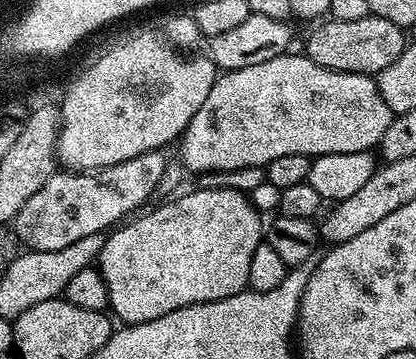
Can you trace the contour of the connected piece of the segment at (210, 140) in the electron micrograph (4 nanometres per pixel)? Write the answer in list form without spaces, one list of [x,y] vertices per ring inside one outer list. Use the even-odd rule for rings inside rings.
[[[285,53],[278,57],[270,57],[270,61],[261,61],[259,65],[249,65],[246,69],[234,69],[223,72],[215,81],[207,95],[206,101],[202,101],[202,109],[194,113],[190,125],[184,130],[184,134],[178,140],[180,154],[178,159],[184,164],[189,172],[207,173],[210,171],[233,171],[234,169],[246,169],[247,167],[267,168],[270,161],[276,160],[289,153],[302,153],[309,157],[318,155],[333,155],[334,153],[358,153],[359,151],[372,151],[377,146],[386,133],[386,129],[393,121],[393,114],[386,101],[382,101],[380,91],[376,87],[376,80],[371,75],[359,75],[349,71],[331,71],[322,65],[318,65],[313,59],[309,59],[307,54],[292,55]]]

